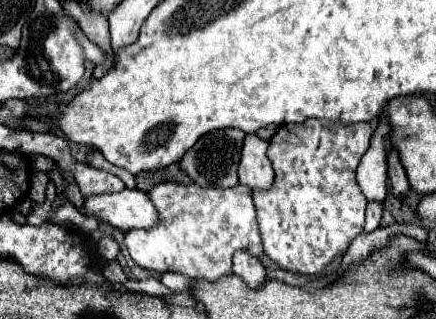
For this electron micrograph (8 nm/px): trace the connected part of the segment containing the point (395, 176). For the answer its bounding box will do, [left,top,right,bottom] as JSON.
[387,151,409,197]

